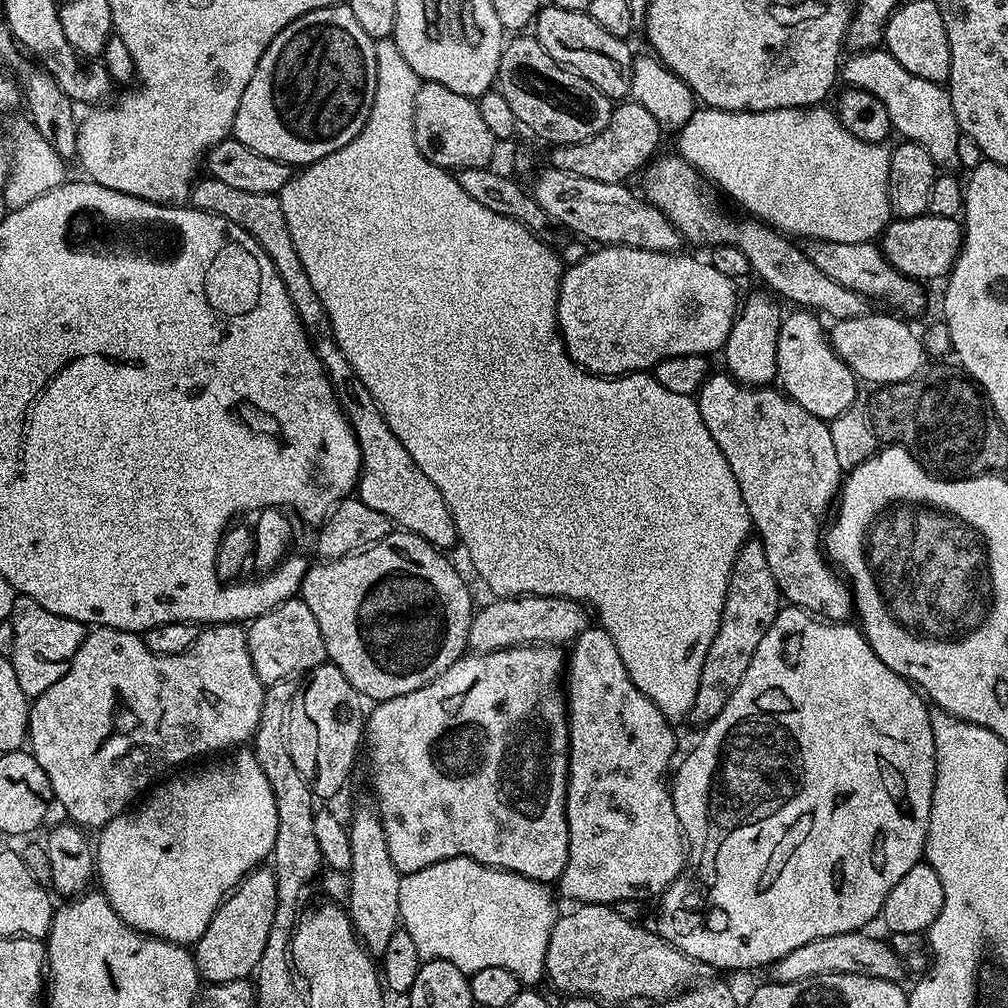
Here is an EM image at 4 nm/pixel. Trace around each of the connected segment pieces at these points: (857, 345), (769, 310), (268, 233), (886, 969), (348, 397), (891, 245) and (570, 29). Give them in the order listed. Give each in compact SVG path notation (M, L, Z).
M872 310L867 316L838 320L830 328L830 343L834 355L842 358L845 369L853 377L856 375L858 379L872 384L871 386L913 380L926 368L924 347L917 329L914 330L906 321L899 320L904 319L899 315L884 312Z
M759 291L754 293L745 304L743 301L722 349L725 364L723 367L728 375L749 386L771 385L776 380L778 366L778 338L782 323L779 306L781 305L767 291Z
M200 178L192 185L191 203L197 208L218 214L246 230L259 242L262 250L274 262L286 290L300 315L305 329L312 330L315 324L324 324L326 317L322 298L314 294L314 285L311 284L306 269L298 258L298 250L294 250L294 242L290 238L290 230L286 226L286 218L282 214L279 195L250 194L250 190L234 190L234 186L226 186L226 182L218 182L211 178Z
M867 931L847 932L844 936L831 938L814 938L814 942L806 942L806 946L798 946L798 950L790 950L782 959L771 965L771 979L777 984L789 984L805 980L811 976L821 976L830 972L857 972L863 976L873 976L883 980L901 979L904 968L902 957L894 951L887 939L879 940L876 936L867 936Z
M331 338L320 341L317 339L314 347L320 361L324 363L324 371L336 391L336 400L344 411L344 417L348 419L352 433L360 444L358 499L370 506L370 510L386 514L386 518L397 529L418 534L438 549L457 547L456 520L446 498L442 498L442 490L434 486L434 482L430 482L430 478L426 478L426 474L418 470L418 462L414 462L414 458L406 454L406 446L402 446L394 430L390 430L378 402L374 402L370 390L362 386L362 378L354 374L354 366L346 362L342 350Z
M915 216L896 218L888 224L878 240L878 247L885 258L903 276L917 282L947 277L960 257L960 246L964 243L964 229L957 218L938 218L937 216Z
M555 2L545 3L536 14L534 35L542 50L550 54L550 58L586 78L590 86L602 90L602 94L606 94L609 100L620 102L629 95L634 59L631 43L614 38L614 34L602 30L602 26L598 26L598 22L594 22L594 18L587 12L562 10L562 6Z

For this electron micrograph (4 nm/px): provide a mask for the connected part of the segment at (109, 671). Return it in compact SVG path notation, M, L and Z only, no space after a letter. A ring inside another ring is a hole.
M239 623L214 624L205 627L199 638L185 652L177 656L154 654L135 632L123 632L117 628L96 626L85 635L82 646L78 646L78 654L74 654L74 658L70 662L70 670L66 670L66 674L62 674L62 678L58 682L54 682L54 686L50 686L50 690L46 690L41 696L35 697L31 701L28 709L27 743L30 745L32 757L38 762L38 766L42 766L42 770L46 770L46 778L50 778L55 803L62 805L67 819L85 830L99 830L109 824L119 812L125 811L137 797L147 793L161 777L184 766L179 766L179 764L184 764L187 760L194 759L195 756L208 756L211 752L220 751L223 753L225 750L247 745L253 739L259 724L265 689L266 685L258 678L258 674L250 662L247 631Z

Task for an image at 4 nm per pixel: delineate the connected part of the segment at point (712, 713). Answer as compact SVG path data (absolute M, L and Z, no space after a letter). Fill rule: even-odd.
M750 538L741 546L732 567L726 602L722 606L720 629L718 634L714 634L714 642L710 642L710 650L706 650L702 674L698 678L698 694L688 715L691 723L707 726L714 718L718 718L718 714L722 714L722 706L726 706L730 694L734 694L742 678L746 678L750 658L754 658L758 642L763 641L765 631L770 630L781 607L782 597L774 582L774 574L770 574L766 550L759 538Z

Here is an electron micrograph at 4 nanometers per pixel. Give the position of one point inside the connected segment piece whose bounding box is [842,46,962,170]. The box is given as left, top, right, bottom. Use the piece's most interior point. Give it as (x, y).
(920, 110)

